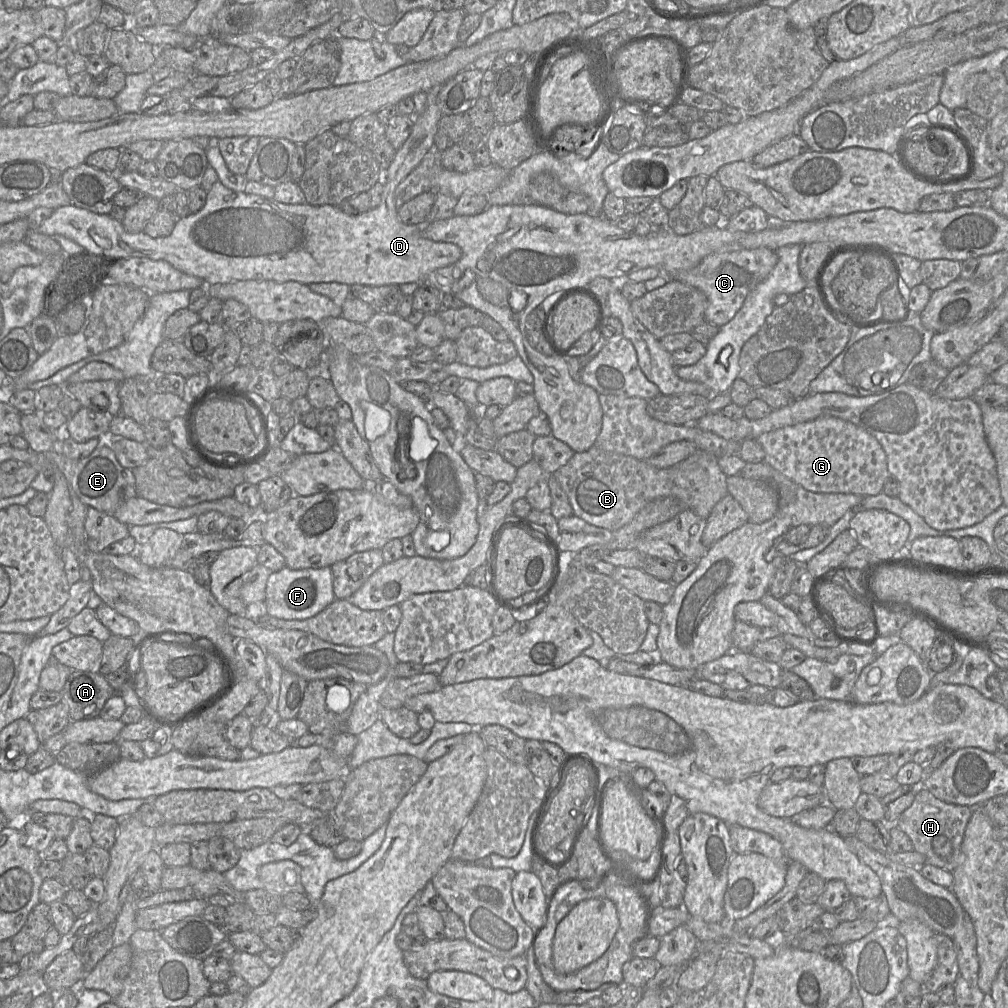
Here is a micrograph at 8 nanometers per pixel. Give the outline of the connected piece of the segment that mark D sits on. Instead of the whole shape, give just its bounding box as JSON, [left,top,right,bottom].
[37,85,461,286]

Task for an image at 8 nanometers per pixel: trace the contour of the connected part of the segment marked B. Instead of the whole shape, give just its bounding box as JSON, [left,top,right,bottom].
[552,445,728,531]

